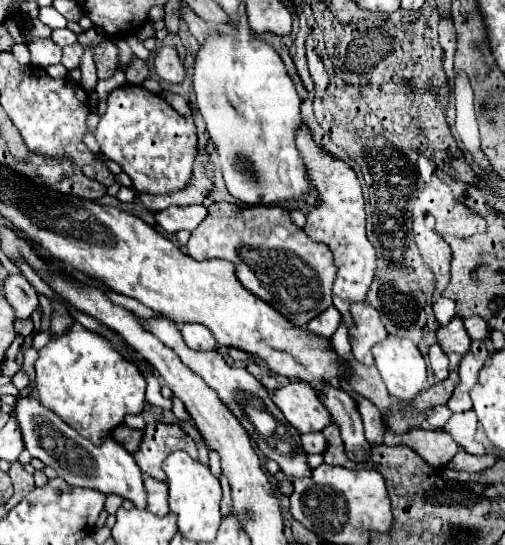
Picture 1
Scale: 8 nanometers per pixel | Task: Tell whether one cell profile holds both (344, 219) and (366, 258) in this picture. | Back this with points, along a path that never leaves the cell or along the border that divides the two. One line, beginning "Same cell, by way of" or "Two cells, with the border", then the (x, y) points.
Same cell, by way of (354, 238)

